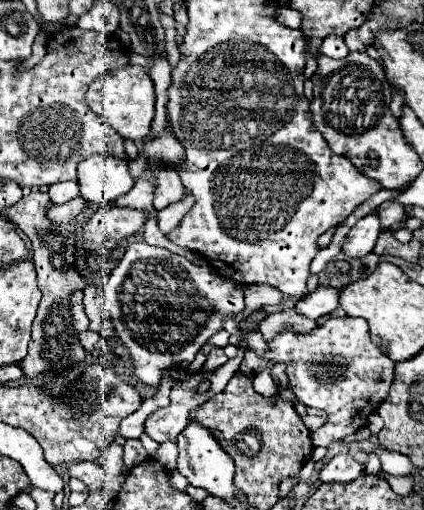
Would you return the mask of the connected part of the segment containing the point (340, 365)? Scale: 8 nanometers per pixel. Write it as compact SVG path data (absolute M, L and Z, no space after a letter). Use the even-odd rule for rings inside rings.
M349 316L329 318L307 334L281 332L269 342L269 352L263 360L251 350L245 352L244 359L253 372L259 372L269 360L285 362L293 394L305 406L327 412L329 422L311 434L315 446L343 442L347 436L355 434L357 428L365 426L367 416L377 410L381 400L385 400L395 368L395 362L371 342L369 324L363 318Z

